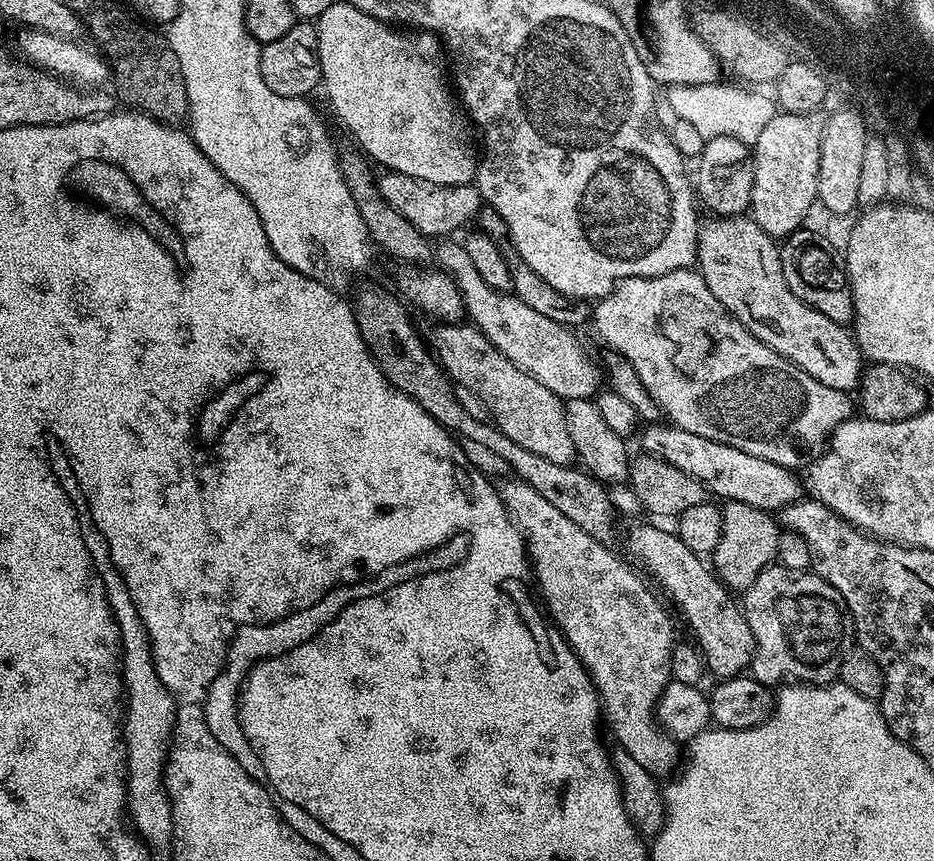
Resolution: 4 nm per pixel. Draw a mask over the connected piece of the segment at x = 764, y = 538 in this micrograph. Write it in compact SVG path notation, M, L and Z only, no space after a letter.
M723 501L720 513L722 538L718 538L718 546L710 554L710 564L725 588L743 594L754 578L758 578L758 574L776 560L778 534L782 528L773 513L758 510L758 506L750 506L746 502Z

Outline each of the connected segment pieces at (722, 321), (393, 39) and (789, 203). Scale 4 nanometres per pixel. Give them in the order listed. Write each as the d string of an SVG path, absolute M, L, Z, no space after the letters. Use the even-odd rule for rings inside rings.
M683 268L661 276L631 276L621 280L610 294L601 296L595 301L594 324L595 320L597 334L613 348L611 351L615 355L624 356L631 362L638 378L642 378L642 386L648 391L650 398L654 398L654 402L658 402L661 413L675 427L690 430L690 434L698 434L707 440L722 442L726 446L734 446L734 450L754 454L754 458L766 458L766 462L774 462L783 468L803 469L806 464L804 456L808 456L807 458L819 456L824 451L833 430L843 420L849 419L853 415L854 400L849 393L839 392L830 386L822 386L822 382L818 382L818 378L810 378L810 374L806 374L806 370L794 366L794 362L782 358L782 354L770 350L770 346L766 346L758 338L754 338L754 334L750 334L750 330L746 330L746 326L739 324L722 306L722 302L718 302L718 298L714 298L714 294L710 294L710 290L706 286L706 282L700 277L699 271Z
M333 2L326 6L314 23L318 33L323 91L328 91L328 100L337 118L352 131L353 138L361 144L357 145L377 165L385 164L385 169L442 186L458 186L475 181L478 148L472 145L472 136L468 133L469 121L458 107L449 77L448 80L444 77L446 64L440 61L442 41L435 32L420 30L412 34L416 36L403 36L400 33L403 31L393 25L346 2Z
M777 111L754 142L750 215L770 237L787 238L797 231L807 218L812 203L817 203L818 162L824 137L824 125L818 117L807 112L790 114Z

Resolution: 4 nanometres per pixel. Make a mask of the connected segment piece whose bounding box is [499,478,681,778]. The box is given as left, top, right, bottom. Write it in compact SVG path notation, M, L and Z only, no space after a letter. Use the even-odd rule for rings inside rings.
M508 478L503 483L504 488L502 484L499 489L500 497L504 499L504 507L508 509L513 524L524 537L543 607L552 623L568 639L568 645L584 663L585 670L591 676L592 685L600 695L607 727L609 724L616 735L615 743L624 748L626 754L634 758L634 762L646 766L646 770L653 776L664 778L675 773L681 763L681 745L661 728L660 721L656 719L656 704L660 700L662 690L666 690L669 680L672 679L670 658L674 647L672 620L668 617L667 610L656 601L657 593L652 593L640 581L641 573L636 573L631 568L631 563L623 564L611 552L613 549L609 545L600 544L594 538L590 538L590 534L586 534L582 526L576 526L574 522L570 522L570 518L566 518L566 514L550 506L550 502L546 502L546 498L538 494L538 490L534 490L519 478Z

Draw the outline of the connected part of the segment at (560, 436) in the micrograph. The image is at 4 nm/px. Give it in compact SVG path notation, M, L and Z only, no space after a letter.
M440 322L426 332L426 343L432 349L452 383L474 390L486 406L491 423L514 438L518 446L526 446L533 454L540 454L550 462L572 464L577 459L574 438L570 438L570 426L566 424L565 401L555 396L538 378L526 374L510 358L501 354L480 329L468 322Z

